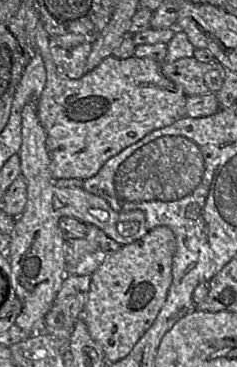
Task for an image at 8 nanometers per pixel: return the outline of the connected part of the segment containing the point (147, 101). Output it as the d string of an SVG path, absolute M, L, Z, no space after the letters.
M41 20L35 29L35 44L46 68L46 84L36 101L39 122L46 133L53 179L86 180L98 173L111 157L135 144L147 134L167 127L186 116L186 98L182 89L162 73L162 64L150 58L118 59L109 56L79 79L60 74L51 55L50 35Z

